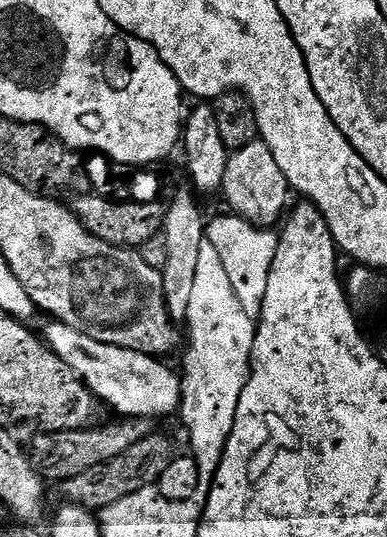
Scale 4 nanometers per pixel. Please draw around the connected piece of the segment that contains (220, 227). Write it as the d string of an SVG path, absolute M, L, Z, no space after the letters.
M227 214L207 222L205 238L207 244L215 247L219 252L228 279L232 282L232 289L236 293L236 297L240 299L240 305L247 312L248 317L256 321L262 316L268 275L271 274L271 265L275 259L279 236L273 230L253 225L237 214Z

